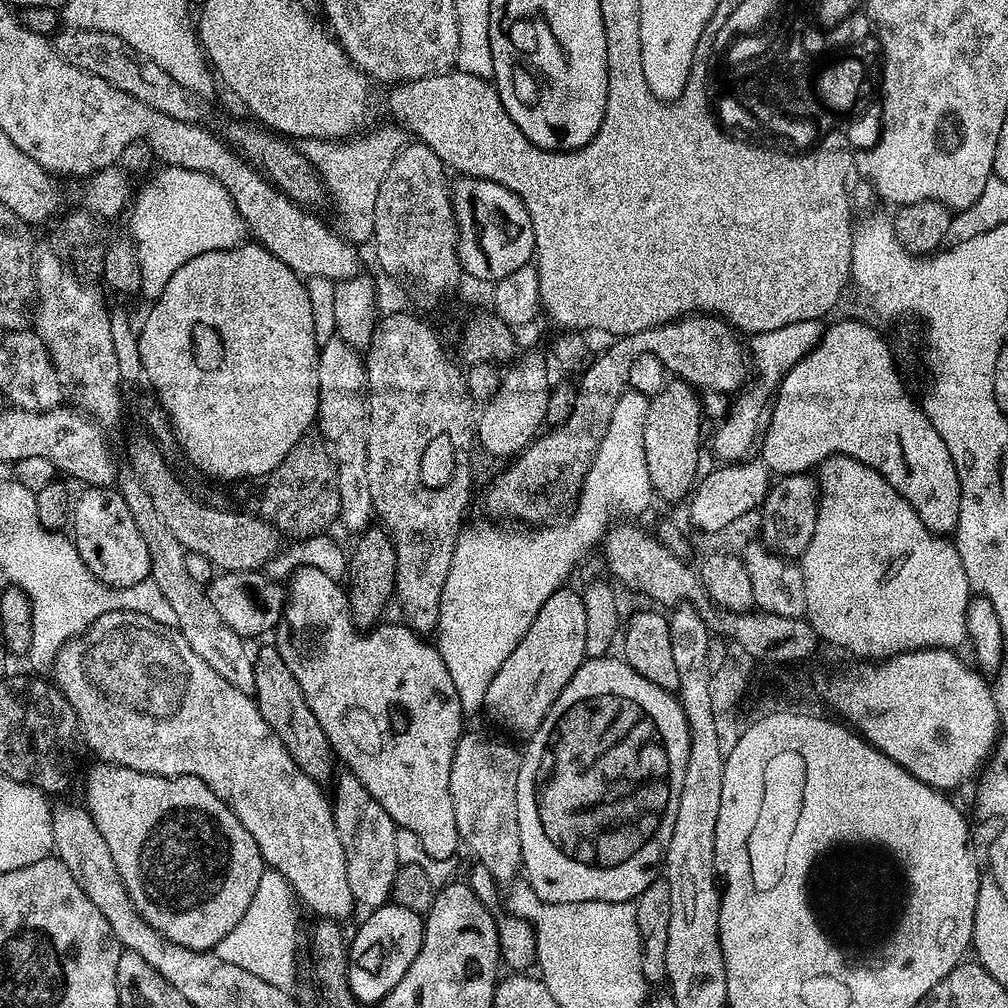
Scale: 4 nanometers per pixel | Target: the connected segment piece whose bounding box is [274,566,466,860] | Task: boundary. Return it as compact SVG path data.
M300 566L300 569L292 576L292 581L286 584L286 599L284 602L284 616L274 629L274 643L282 654L282 662L290 666L290 674L298 678L298 686L302 686L302 694L314 710L314 718L318 718L318 726L328 735L328 741L333 753L337 757L344 759L343 767L349 772L353 772L362 782L362 786L390 814L390 818L397 828L405 828L414 834L422 842L422 850L430 854L430 858L439 860L451 860L457 854L456 847L461 847L462 841L458 834L458 826L454 822L454 802L450 798L450 766L454 762L454 750L456 743L460 741L462 733L465 731L466 714L462 710L462 702L458 698L458 690L454 690L454 682L450 679L450 670L446 670L446 662L442 662L442 654L437 650L435 643L428 644L421 635L413 632L407 623L387 624L381 622L371 630L361 630L352 621L350 606L348 605L348 593L345 585L336 581L337 577L333 574L324 574L320 568Z

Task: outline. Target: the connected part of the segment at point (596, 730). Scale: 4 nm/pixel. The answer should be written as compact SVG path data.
M615 655L598 656L585 659L570 682L558 694L554 706L546 714L542 726L527 741L520 761L518 774L518 838L522 838L522 876L528 887L551 904L562 902L626 902L636 897L658 879L658 869L663 865L664 855L674 830L674 818L678 814L678 794L682 794L682 778L686 778L686 758L690 754L690 734L686 714L679 699L673 693L654 686L631 668L622 658Z

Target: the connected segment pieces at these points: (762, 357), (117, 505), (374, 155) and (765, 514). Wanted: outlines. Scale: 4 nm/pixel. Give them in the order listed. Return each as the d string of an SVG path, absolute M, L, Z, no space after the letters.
M758 332L751 337L750 355L754 365L754 379L747 385L746 390L741 391L731 401L728 414L723 421L715 425L716 433L712 436L712 452L720 459L717 461L743 462L749 459L751 452L748 451L751 448L753 451L757 447L766 409L769 407L776 389L780 386L782 367L780 368L779 362L776 361L780 356L780 339L782 336L779 332Z
M88 486L83 491L81 496L75 497L70 525L82 562L111 588L133 588L138 582L149 579L150 554L146 542L142 542L142 534L138 534L138 526L134 526L134 517L126 510L119 491L112 486Z
M400 126L392 127L396 128L376 128L373 132L366 133L361 140L301 140L298 144L304 157L318 170L324 180L327 195L340 211L340 236L353 246L361 246L360 244L364 243L367 245L373 239L374 206L377 205L382 178L406 145L405 129Z
M799 472L793 476L779 477L764 495L763 505L758 512L763 543L780 556L803 557L814 538L816 519L820 513L819 499L820 485L815 475Z

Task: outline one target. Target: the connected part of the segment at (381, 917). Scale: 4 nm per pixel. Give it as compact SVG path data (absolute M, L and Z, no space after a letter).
M395 902L386 903L381 908L371 909L365 916L368 917L361 922L360 929L353 936L351 933L350 936L348 982L350 990L361 1005L372 1004L372 1006L376 1006L379 1005L382 998L386 998L386 994L390 994L390 990L394 990L394 986L398 986L398 982L402 982L402 974L406 974L406 970L410 970L410 962L414 962L416 953L412 950L400 953L400 932L396 929L396 919L402 916L402 909L399 904Z

